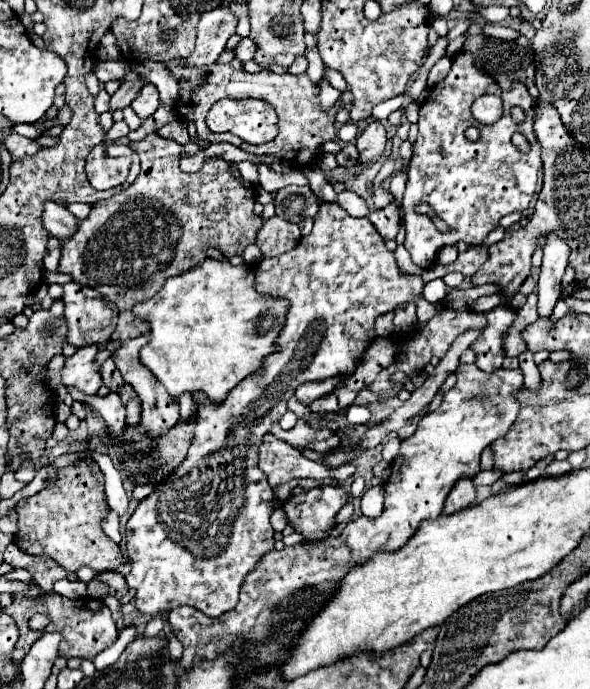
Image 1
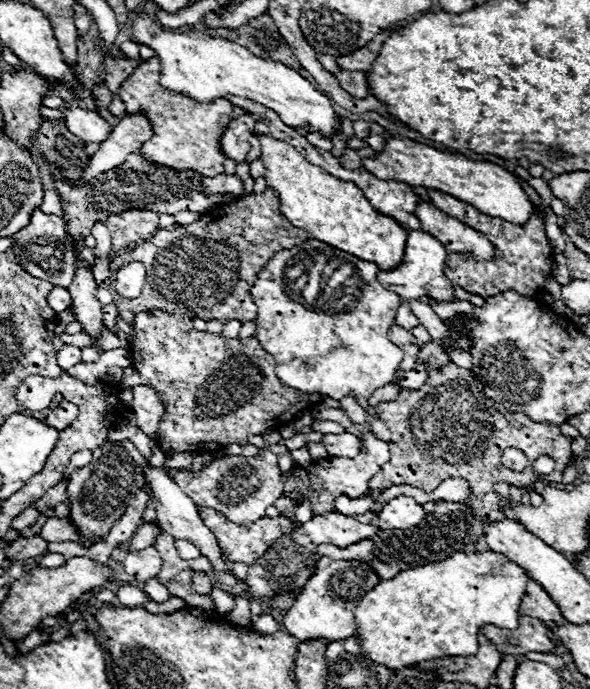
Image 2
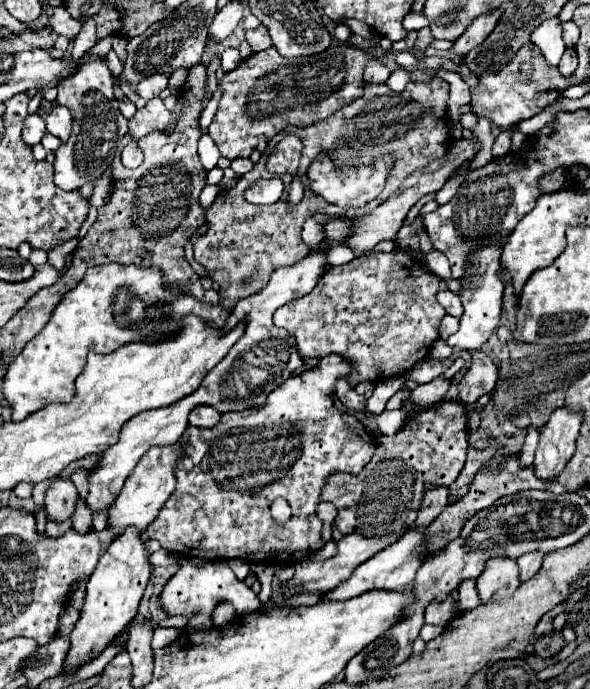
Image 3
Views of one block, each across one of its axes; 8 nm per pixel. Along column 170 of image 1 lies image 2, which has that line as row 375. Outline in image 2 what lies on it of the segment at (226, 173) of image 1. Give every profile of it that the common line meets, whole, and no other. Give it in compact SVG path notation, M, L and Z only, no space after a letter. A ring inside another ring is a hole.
M148 310L136 316L134 322L136 336L130 342L132 366L140 374L142 382L156 386L168 404L168 414L158 428L160 450L168 456L178 452L192 452L194 448L218 450L228 444L248 444L250 434L264 434L266 430L278 430L292 422L296 414L312 410L322 402L320 394L302 394L300 390L290 390L276 376L276 364L270 354L266 354L256 338L222 338L218 334L200 332L192 326L188 316L168 314L162 310Z

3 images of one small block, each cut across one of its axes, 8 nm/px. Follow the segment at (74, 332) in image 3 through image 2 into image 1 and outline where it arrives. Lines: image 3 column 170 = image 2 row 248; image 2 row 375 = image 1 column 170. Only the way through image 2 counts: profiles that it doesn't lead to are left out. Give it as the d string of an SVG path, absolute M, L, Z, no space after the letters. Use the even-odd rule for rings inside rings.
M206 258L200 266L168 278L150 300L134 306L134 316L150 324L150 340L140 350L140 362L156 376L160 384L166 386L174 400L178 400L184 392L200 390L212 402L220 402L240 380L256 372L262 366L264 356L272 352L272 344L284 326L286 308L286 300L254 290L254 270L250 264L232 266L228 258Z

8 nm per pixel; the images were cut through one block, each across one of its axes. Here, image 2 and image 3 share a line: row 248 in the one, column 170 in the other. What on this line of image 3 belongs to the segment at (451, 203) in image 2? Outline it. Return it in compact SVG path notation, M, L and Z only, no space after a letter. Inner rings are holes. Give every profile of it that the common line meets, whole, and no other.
M330 354L318 362L318 366L306 370L302 376L288 378L278 390L268 394L268 400L260 408L244 412L226 412L212 430L188 426L184 432L184 452L176 462L176 490L160 510L158 518L146 528L144 536L154 538L162 548L176 552L184 558L206 558L206 560L266 560L276 558L278 562L300 562L312 552L320 550L326 542L322 540L322 520L316 516L320 494L326 478L336 472L360 474L362 468L372 460L374 438L352 414L336 408L336 380L350 374L350 362ZM274 498L286 498L292 506L292 518L288 524L280 524L270 516L270 504Z

